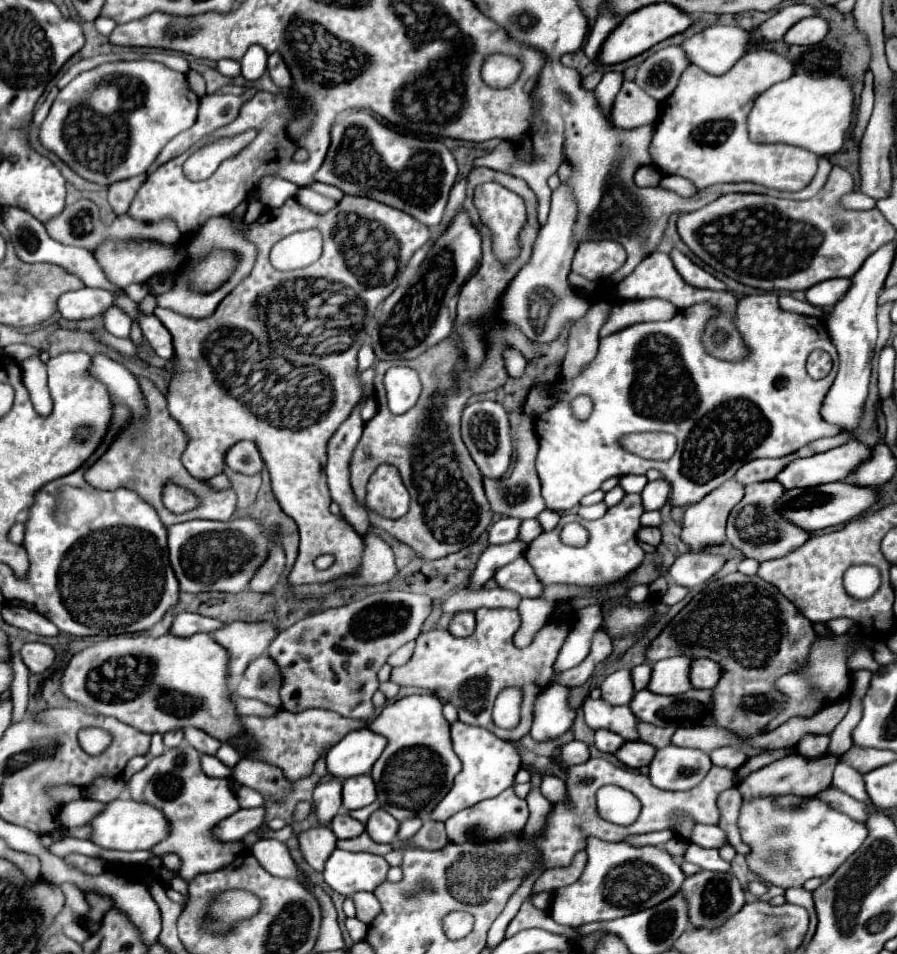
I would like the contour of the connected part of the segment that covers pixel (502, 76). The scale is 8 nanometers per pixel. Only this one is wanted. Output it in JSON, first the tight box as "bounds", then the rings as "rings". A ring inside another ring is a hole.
{"bounds":[482,55,522,87],"rings":[[[490,55],[482,67],[482,79],[490,87],[508,87],[520,75],[522,65],[508,55]]]}

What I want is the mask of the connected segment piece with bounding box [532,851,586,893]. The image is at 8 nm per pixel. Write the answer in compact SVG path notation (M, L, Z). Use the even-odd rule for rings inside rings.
M578 851L574 857L572 857L572 863L566 865L566 867L550 867L546 869L538 881L534 883L534 893L538 891L553 892L558 887L564 887L570 885L580 877L582 869L586 865L586 853L584 851Z

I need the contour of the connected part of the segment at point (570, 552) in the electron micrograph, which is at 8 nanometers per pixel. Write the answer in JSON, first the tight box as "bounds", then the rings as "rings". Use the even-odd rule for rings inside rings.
{"bounds":[524,495,644,585],"rings":[[[626,495],[618,505],[610,507],[606,511],[606,515],[596,519],[596,521],[586,521],[576,513],[564,513],[552,531],[542,533],[540,537],[536,537],[528,545],[528,549],[524,553],[526,561],[534,567],[538,579],[544,585],[550,585],[550,583],[608,585],[616,579],[622,579],[632,569],[636,569],[640,565],[640,561],[644,559],[644,551],[640,549],[640,545],[636,541],[636,531],[640,527],[640,515],[642,513],[644,513],[644,509],[642,509],[642,497],[640,495]],[[570,521],[578,521],[580,525],[584,525],[588,529],[590,539],[588,539],[586,547],[574,549],[574,547],[568,547],[560,541],[560,531]],[[592,541],[594,541],[596,549],[590,549]]]}

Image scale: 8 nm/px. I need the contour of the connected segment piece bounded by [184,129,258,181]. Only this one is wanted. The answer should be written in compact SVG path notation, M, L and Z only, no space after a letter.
M255 130L246 131L242 135L234 135L234 137L224 137L218 141L212 141L204 147L200 147L196 153L192 153L186 163L184 163L184 175L190 181L202 181L208 179L214 169L218 169L218 165L236 155L240 149L244 149L258 135Z

